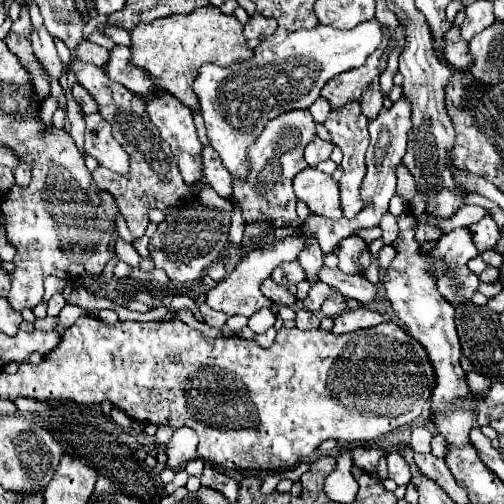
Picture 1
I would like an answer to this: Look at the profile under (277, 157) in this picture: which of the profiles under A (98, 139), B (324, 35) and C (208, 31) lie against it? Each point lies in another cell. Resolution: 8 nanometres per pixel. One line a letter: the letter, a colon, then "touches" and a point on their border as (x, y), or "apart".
A: apart
B: touches (257, 138)
C: apart

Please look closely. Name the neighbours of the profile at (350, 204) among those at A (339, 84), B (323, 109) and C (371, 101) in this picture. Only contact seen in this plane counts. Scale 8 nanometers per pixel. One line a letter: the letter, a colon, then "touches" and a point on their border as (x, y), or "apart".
A: touches (345, 103)
B: touches (327, 115)
C: touches (361, 111)

